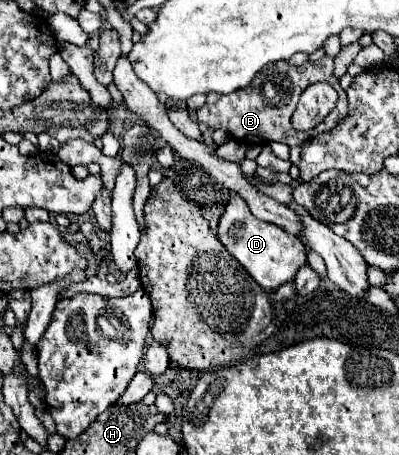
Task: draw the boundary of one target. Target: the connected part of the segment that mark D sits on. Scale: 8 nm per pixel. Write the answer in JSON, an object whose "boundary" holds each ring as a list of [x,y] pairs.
{"boundary":[[[234,195],[224,207],[224,213],[218,221],[216,237],[242,267],[276,267],[276,289],[284,283],[292,283],[298,269],[306,265],[306,253],[300,239],[294,235],[288,235],[284,229],[276,225],[268,225],[256,219],[248,211],[248,205],[244,203],[244,199],[240,199],[238,195]]]}

